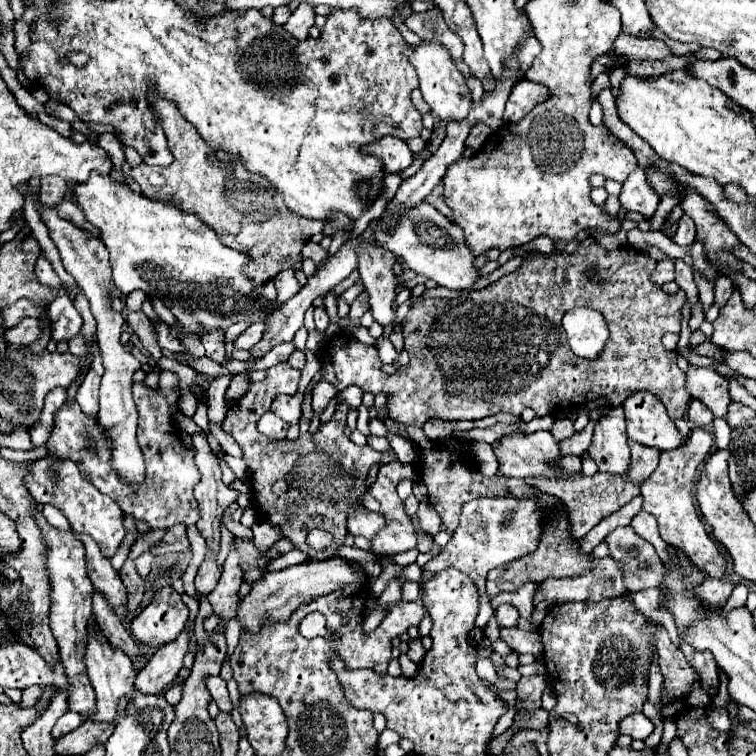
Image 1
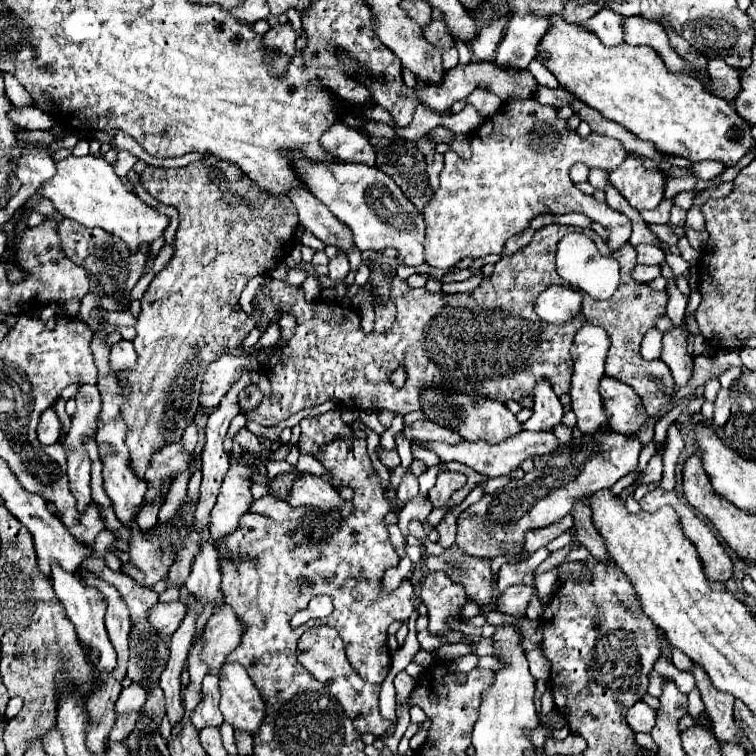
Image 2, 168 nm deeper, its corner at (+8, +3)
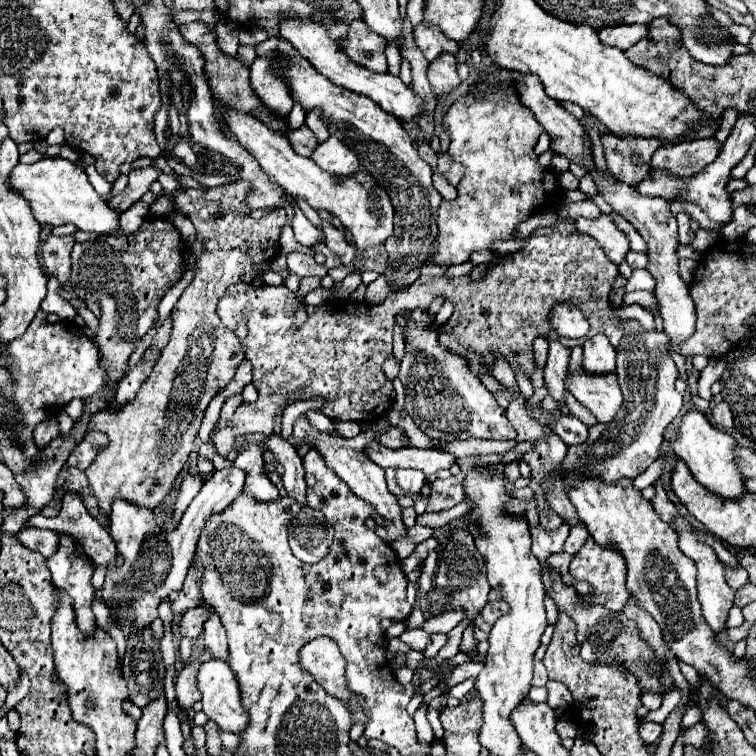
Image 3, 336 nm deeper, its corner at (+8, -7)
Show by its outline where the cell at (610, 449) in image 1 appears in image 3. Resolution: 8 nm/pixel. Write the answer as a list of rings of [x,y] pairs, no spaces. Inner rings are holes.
[[[596,334],[584,342],[582,368],[588,374],[608,374],[616,370],[616,350],[608,338]]]

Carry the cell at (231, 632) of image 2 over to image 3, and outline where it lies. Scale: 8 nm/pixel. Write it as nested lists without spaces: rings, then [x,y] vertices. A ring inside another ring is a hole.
[[[204,648],[204,652],[194,660],[194,662],[190,662],[180,674],[178,674],[178,678],[176,678],[176,700],[178,700],[178,704],[182,704],[186,710],[196,702],[196,700],[200,700],[200,692],[198,692],[198,682],[196,682],[196,674],[198,674],[198,670],[200,670],[200,664],[204,662],[204,660],[212,660],[214,656],[212,656],[212,652],[208,650],[208,648]]]

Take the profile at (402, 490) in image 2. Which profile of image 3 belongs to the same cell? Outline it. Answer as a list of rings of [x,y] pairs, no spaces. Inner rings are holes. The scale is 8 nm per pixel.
[[[398,468],[396,470],[396,482],[408,496],[412,496],[412,494],[418,494],[422,490],[422,486],[426,484],[426,476],[420,470],[402,470],[402,468]]]

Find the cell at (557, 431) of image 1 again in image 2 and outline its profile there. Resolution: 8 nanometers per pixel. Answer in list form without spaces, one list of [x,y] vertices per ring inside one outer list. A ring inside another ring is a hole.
[[[536,382],[534,414],[522,424],[524,430],[552,430],[556,424],[560,424],[562,416],[562,404],[560,398],[554,394],[552,386],[548,386],[548,382]]]

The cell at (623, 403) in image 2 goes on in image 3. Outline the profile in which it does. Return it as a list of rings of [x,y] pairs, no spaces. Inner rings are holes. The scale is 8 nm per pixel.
[[[584,370],[566,376],[566,386],[574,398],[586,406],[598,422],[610,422],[622,406],[622,392],[616,372],[604,376],[584,376]]]

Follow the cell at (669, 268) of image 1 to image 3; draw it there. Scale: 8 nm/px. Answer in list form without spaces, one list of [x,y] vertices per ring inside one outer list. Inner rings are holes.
[[[634,270],[630,280],[626,282],[626,292],[634,292],[634,290],[648,290],[654,292],[656,280],[650,276],[648,270]]]

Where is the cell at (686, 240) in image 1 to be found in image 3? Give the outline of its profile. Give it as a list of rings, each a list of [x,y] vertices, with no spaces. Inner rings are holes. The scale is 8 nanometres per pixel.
[[[678,212],[676,220],[678,220],[678,242],[680,244],[692,242],[694,240],[694,232],[690,230],[690,216],[686,212]]]

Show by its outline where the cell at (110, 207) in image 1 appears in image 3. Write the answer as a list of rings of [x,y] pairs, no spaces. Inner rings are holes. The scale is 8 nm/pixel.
[[[60,156],[44,158],[30,166],[18,164],[12,170],[12,188],[26,196],[30,202],[32,214],[40,224],[74,224],[76,230],[82,232],[96,232],[96,234],[110,234],[116,238],[126,238],[128,234],[120,228],[120,212],[108,204],[88,182],[86,172]]]

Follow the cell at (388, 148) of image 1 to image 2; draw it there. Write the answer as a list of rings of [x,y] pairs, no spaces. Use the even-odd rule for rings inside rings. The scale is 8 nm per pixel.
[[[340,120],[334,122],[320,138],[322,148],[336,160],[342,162],[362,162],[368,166],[376,164],[376,152],[368,138],[352,128],[346,128]]]

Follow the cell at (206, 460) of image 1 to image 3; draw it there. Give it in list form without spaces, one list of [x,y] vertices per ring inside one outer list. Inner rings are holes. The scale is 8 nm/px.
[[[204,602],[202,608],[206,608],[210,612],[210,618],[204,622],[204,644],[212,650],[212,654],[216,658],[226,660],[228,658],[228,638],[226,638],[224,624],[210,604]]]

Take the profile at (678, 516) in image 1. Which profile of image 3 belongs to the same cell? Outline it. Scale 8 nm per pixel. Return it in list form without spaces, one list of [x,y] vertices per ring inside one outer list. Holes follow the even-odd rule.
[[[674,516],[674,528],[676,528],[676,534],[678,534],[678,546],[680,550],[690,558],[694,560],[696,568],[698,568],[698,576],[696,576],[696,582],[698,582],[698,600],[702,604],[702,614],[708,622],[708,626],[714,630],[714,632],[720,632],[724,626],[726,626],[726,618],[728,618],[728,610],[734,606],[734,594],[736,590],[728,586],[726,582],[726,564],[722,564],[716,556],[716,552],[704,544],[702,540],[696,538],[696,530],[694,526],[684,518],[684,516]]]

